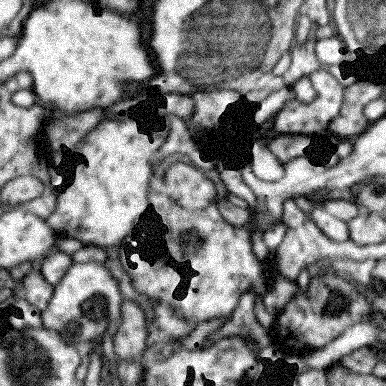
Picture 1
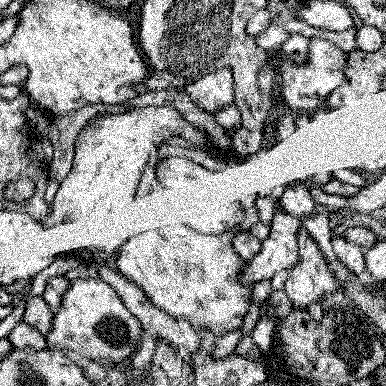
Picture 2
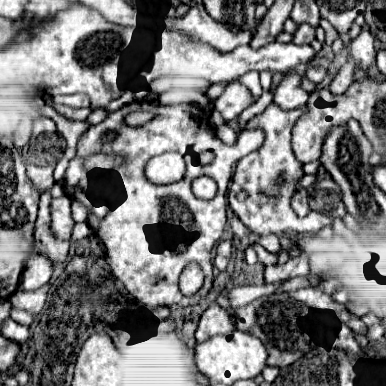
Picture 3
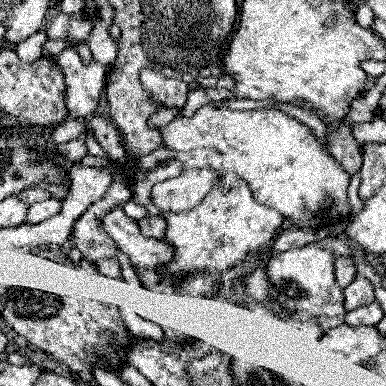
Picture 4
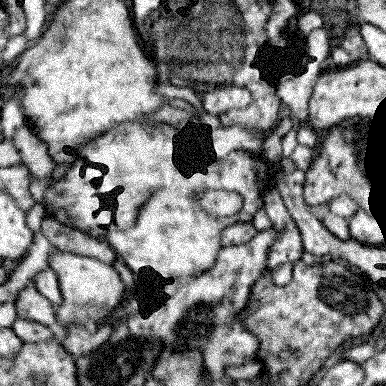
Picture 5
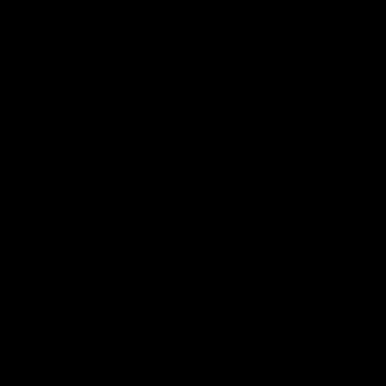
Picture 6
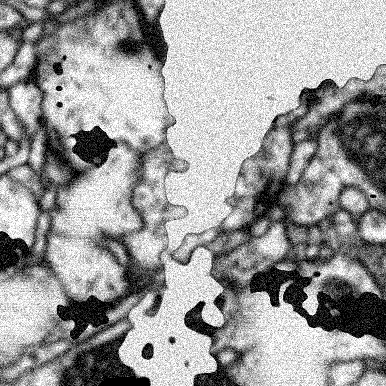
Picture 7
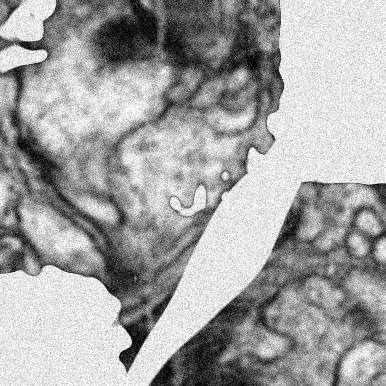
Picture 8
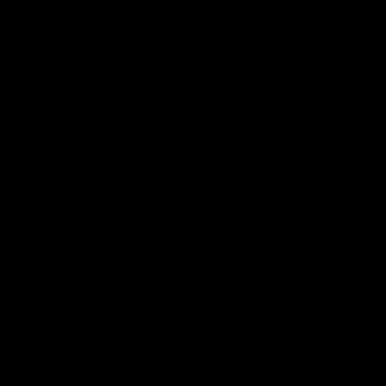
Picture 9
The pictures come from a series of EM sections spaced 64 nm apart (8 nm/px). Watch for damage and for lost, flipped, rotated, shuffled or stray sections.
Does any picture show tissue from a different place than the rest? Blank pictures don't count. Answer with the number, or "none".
3

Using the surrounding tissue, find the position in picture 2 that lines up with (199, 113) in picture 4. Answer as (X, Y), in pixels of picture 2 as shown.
(177, 111)

